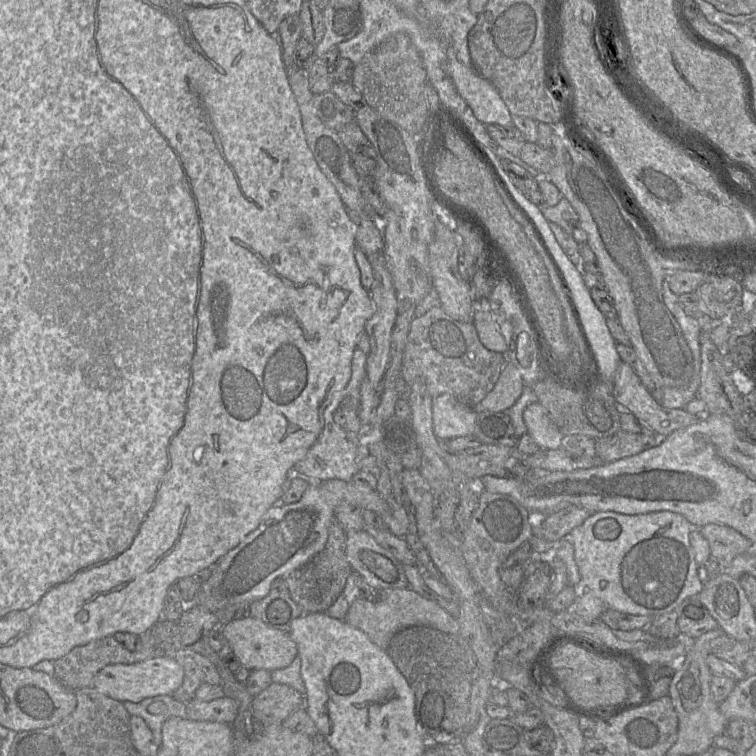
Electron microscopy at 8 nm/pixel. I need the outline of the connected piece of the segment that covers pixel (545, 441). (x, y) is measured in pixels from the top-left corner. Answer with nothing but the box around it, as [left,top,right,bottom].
[523,402,564,450]

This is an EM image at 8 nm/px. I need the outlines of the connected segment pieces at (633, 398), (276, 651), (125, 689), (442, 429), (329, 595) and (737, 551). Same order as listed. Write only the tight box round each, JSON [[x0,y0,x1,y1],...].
[[613,361,701,436],[221,615,298,671],[93,653,184,702],[432,393,478,441],[282,518,351,613],[699,524,753,569]]

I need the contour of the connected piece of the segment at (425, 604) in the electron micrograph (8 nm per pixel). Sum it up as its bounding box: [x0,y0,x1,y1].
[344,587,460,650]

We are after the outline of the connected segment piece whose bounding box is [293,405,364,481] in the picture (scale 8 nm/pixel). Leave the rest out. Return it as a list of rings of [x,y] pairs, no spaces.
[[[348,405],[345,429],[334,421],[334,411],[324,411],[324,425],[316,442],[303,459],[295,464],[293,473],[299,477],[312,477],[323,481],[338,479],[352,481],[359,471],[359,458],[364,454],[360,436],[364,433],[358,416],[358,407]]]

